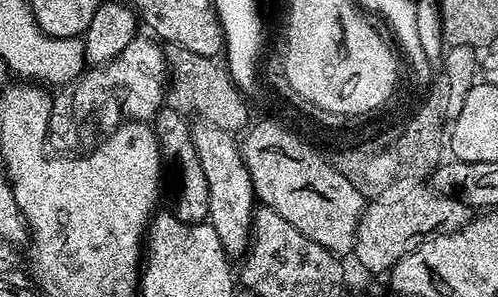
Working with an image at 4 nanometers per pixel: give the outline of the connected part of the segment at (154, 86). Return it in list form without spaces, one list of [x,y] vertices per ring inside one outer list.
[[[136,36],[120,56],[116,56],[112,61],[99,65],[91,69],[86,77],[77,83],[78,86],[71,92],[70,98],[55,97],[50,104],[50,123],[46,129],[48,142],[58,150],[78,150],[77,152],[86,152],[95,145],[94,130],[90,126],[85,126],[86,117],[93,112],[94,106],[102,106],[109,100],[110,94],[118,93],[118,102],[122,105],[122,110],[126,113],[125,117],[130,120],[149,123],[158,117],[159,110],[163,109],[166,96],[166,87],[168,85],[168,67],[166,65],[166,51],[153,37]]]

